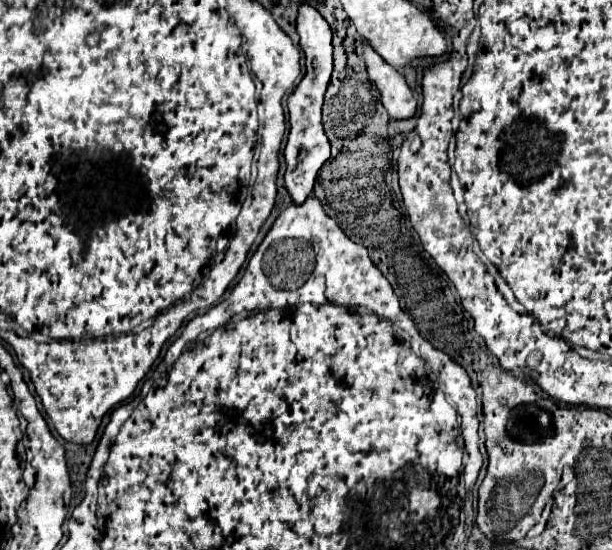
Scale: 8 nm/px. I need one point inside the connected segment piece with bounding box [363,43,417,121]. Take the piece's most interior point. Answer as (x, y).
(396, 96)

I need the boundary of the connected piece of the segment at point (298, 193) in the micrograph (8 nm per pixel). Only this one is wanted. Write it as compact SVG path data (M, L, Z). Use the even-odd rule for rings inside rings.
M303 3L299 7L297 33L301 37L299 45L305 51L305 57L307 57L307 63L305 63L307 73L287 99L291 133L289 133L283 157L285 157L285 163L287 163L285 187L289 191L291 201L295 205L301 205L311 195L313 185L315 185L315 177L317 177L319 169L323 167L323 163L331 155L331 147L329 147L327 135L325 135L323 125L321 125L321 107L323 107L323 97L325 97L327 83L329 83L331 71L333 71L333 45L331 45L331 29L329 29L327 21L309 3Z

